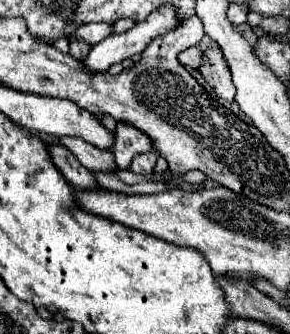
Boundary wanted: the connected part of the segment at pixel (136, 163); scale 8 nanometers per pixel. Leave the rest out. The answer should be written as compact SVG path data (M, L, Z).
M140 153L138 157L132 159L128 171L132 171L132 173L152 173L156 159L158 159L156 153Z

